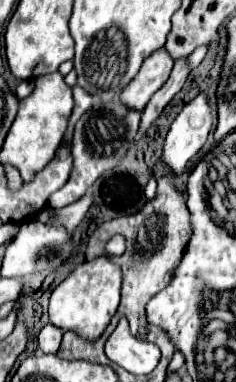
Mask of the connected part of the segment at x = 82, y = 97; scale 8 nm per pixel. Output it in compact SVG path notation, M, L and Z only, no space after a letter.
M74 86L74 118L78 120L90 106L92 106L92 96L86 92L86 90L80 90L80 86Z

